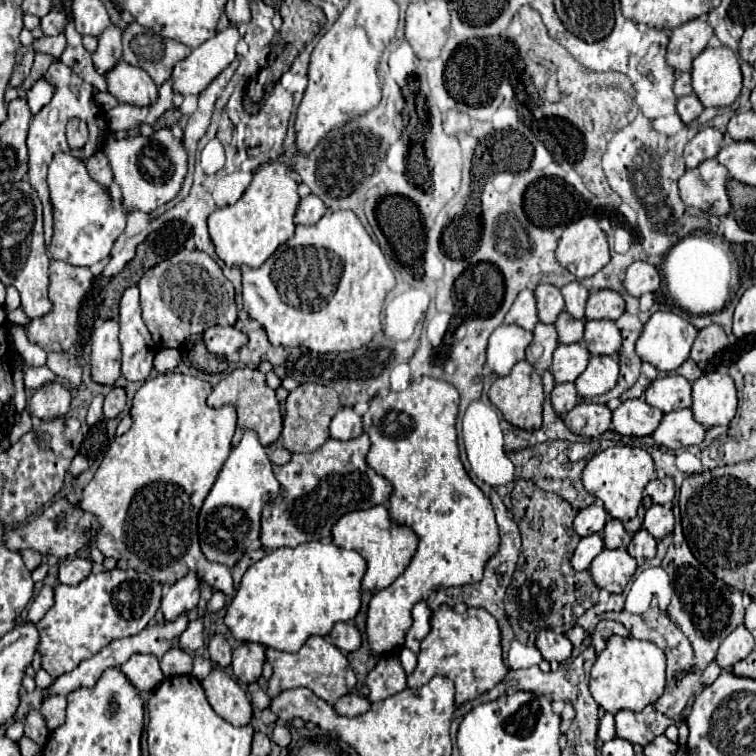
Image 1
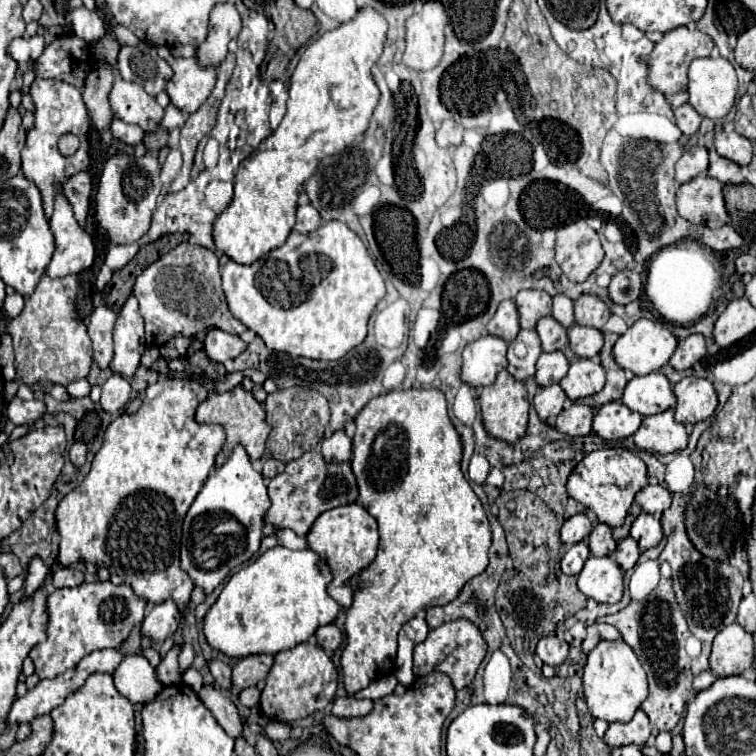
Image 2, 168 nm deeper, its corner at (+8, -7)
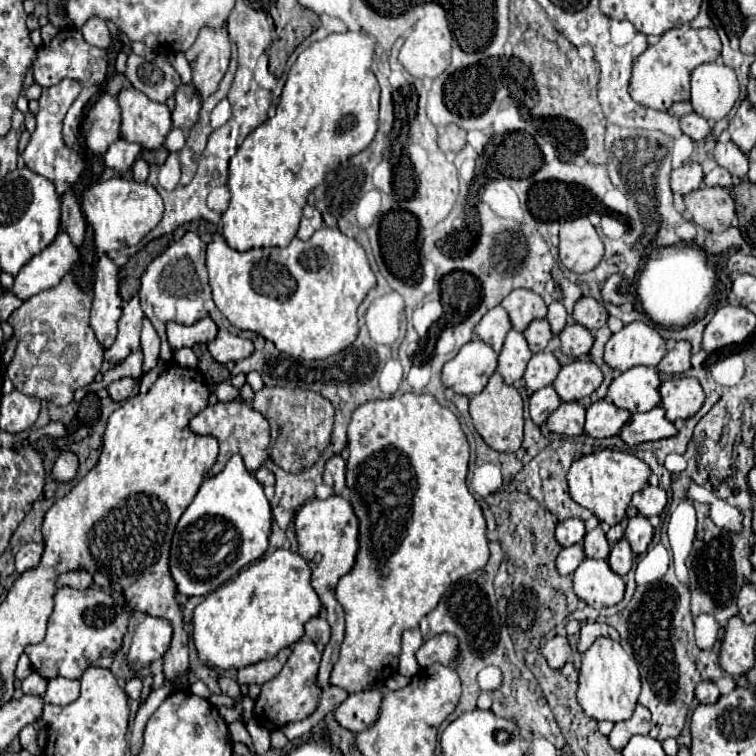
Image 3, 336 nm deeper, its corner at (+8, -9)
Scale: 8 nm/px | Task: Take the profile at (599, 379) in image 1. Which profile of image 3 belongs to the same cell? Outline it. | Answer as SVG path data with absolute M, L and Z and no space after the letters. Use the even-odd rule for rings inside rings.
M573 361L561 367L553 387L561 401L579 401L591 395L601 385L601 381L603 373L593 361Z

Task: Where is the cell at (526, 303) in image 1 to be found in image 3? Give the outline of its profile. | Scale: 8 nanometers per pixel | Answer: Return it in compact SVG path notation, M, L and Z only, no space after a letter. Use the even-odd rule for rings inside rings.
M497 305L479 321L479 325L475 327L475 333L481 341L489 343L499 353L505 343L505 337L511 329L513 327L511 327L511 319L509 319L507 311L501 305Z

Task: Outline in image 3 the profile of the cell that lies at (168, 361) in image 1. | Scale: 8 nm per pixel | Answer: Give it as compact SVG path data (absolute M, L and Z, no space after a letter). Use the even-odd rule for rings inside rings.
M179 349L173 353L173 361L179 365L179 367L185 367L185 369L195 369L197 367L197 357L191 349Z

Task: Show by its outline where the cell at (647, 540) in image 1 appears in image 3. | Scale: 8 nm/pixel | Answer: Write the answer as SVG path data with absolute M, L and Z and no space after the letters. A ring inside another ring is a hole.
M621 539L613 549L611 549L611 555L609 555L609 567L617 573L617 575L627 575L633 567L633 551L631 551L631 545L627 539Z

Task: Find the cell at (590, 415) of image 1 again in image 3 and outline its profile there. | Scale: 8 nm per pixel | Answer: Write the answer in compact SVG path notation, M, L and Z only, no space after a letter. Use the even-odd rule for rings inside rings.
M561 403L559 409L555 413L551 413L551 417L547 419L549 431L557 433L557 435L565 435L565 437L575 437L583 433L583 425L585 425L585 407L581 407L579 403Z

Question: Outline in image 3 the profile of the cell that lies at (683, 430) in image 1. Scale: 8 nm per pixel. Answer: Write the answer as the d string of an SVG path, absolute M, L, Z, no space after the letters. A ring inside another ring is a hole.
M655 407L647 413L633 413L631 421L619 433L619 437L627 445L639 445L645 441L669 439L675 435L677 435L677 429L671 421L667 421L663 407Z

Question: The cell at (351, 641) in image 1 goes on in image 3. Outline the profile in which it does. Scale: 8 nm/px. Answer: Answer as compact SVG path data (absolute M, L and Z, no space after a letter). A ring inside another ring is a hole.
M315 617L315 619L307 621L307 625L305 625L305 635L307 635L313 643L325 647L325 645L329 643L329 639L331 639L331 627L329 627L329 623L327 623L325 617Z

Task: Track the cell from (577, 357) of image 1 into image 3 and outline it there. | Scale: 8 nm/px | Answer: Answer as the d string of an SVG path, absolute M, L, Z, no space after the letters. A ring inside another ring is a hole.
M543 351L543 353L535 353L527 365L527 371L523 375L523 381L527 385L527 389L531 393L551 385L555 381L555 377L559 375L559 361L553 353L549 351Z

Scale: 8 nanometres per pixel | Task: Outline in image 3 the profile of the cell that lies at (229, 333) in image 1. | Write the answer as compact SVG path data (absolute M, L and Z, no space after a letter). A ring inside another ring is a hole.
M219 329L217 337L209 343L209 353L219 363L241 361L253 353L253 343L249 339L237 337L225 329Z

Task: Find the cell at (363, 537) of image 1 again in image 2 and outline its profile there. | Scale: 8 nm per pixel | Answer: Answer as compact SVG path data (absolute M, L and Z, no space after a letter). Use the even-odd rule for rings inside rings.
M347 503L343 507L333 507L331 511L323 511L319 519L315 519L311 531L305 535L309 549L315 551L321 559L327 561L333 573L333 581L327 585L327 593L347 609L353 603L353 589L347 585L349 577L365 569L377 553L377 523L367 513L367 509L359 503Z

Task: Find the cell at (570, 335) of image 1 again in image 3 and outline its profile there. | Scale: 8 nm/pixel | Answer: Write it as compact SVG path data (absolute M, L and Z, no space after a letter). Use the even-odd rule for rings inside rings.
M547 319L531 321L523 335L527 337L529 349L531 349L533 353L543 351L543 349L547 347L547 343L553 339L553 331L551 331L551 325L549 325L549 321L547 321Z

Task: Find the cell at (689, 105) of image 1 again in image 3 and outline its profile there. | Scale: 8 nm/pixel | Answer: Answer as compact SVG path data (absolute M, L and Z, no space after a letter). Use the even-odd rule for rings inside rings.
M695 111L681 117L679 121L681 121L681 131L685 135L689 135L693 141L703 141L711 131L711 123L707 119L703 119L701 115L697 115Z

